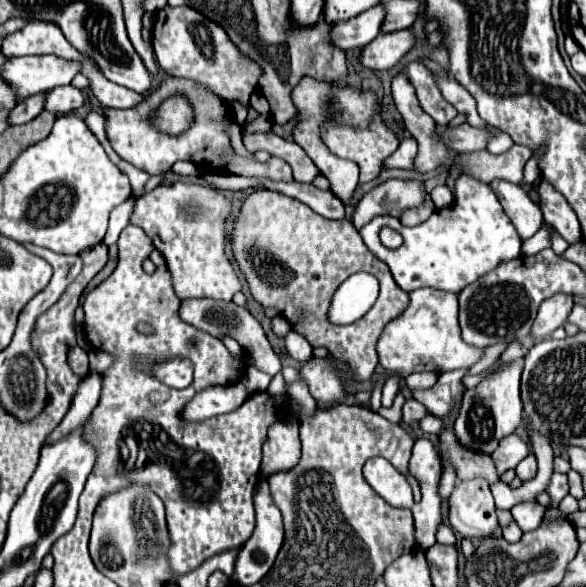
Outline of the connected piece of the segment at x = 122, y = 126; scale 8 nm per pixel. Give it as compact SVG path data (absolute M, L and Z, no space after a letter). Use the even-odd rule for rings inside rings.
M166 78L156 90L152 90L140 104L134 108L126 110L116 110L116 108L104 108L104 118L106 118L106 136L114 152L130 162L132 166L148 172L150 176L156 174L166 174L176 160L186 160L192 162L200 168L214 168L218 172L234 174L234 176L246 176L246 178L267 178L279 182L292 182L292 172L290 166L280 158L271 156L265 163L248 159L236 154L231 146L228 136L228 127L232 121L229 105L214 94L208 86L198 84L194 80L186 78ZM174 92L184 92L190 102L194 104L196 110L196 122L190 126L190 130L184 136L172 138L172 136L160 136L148 122L148 114L170 94Z

